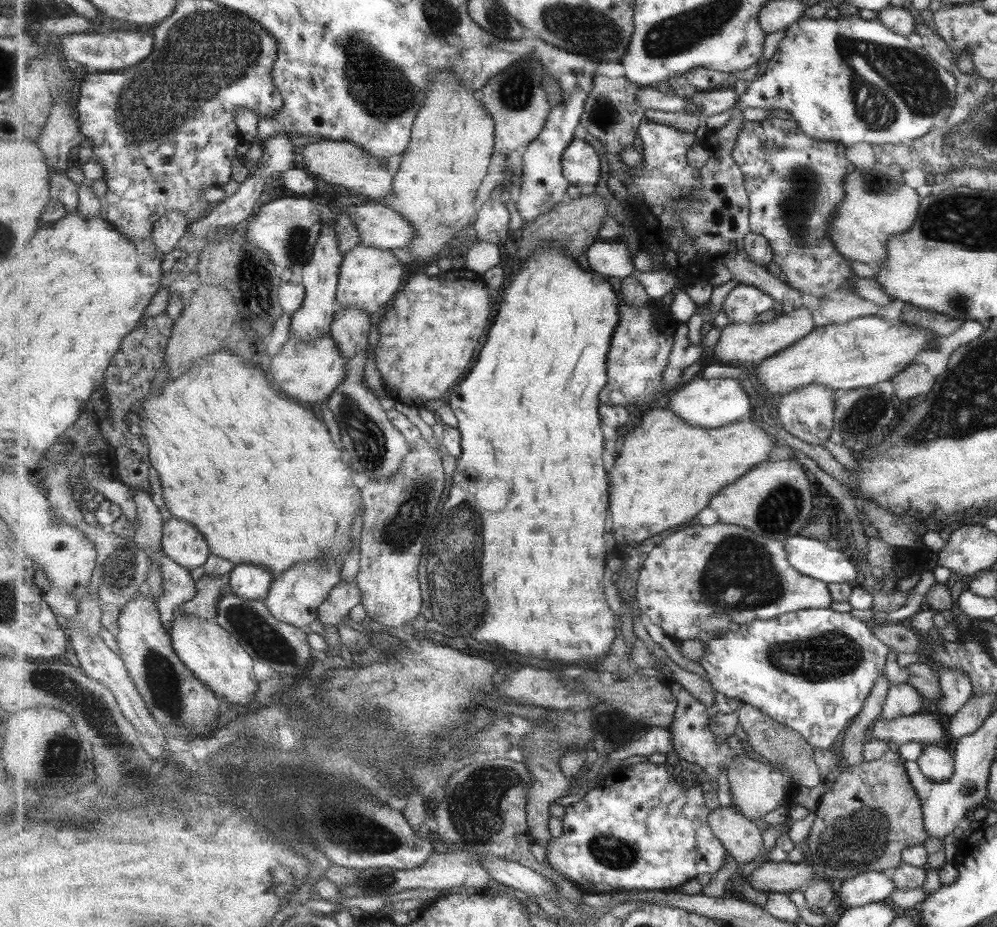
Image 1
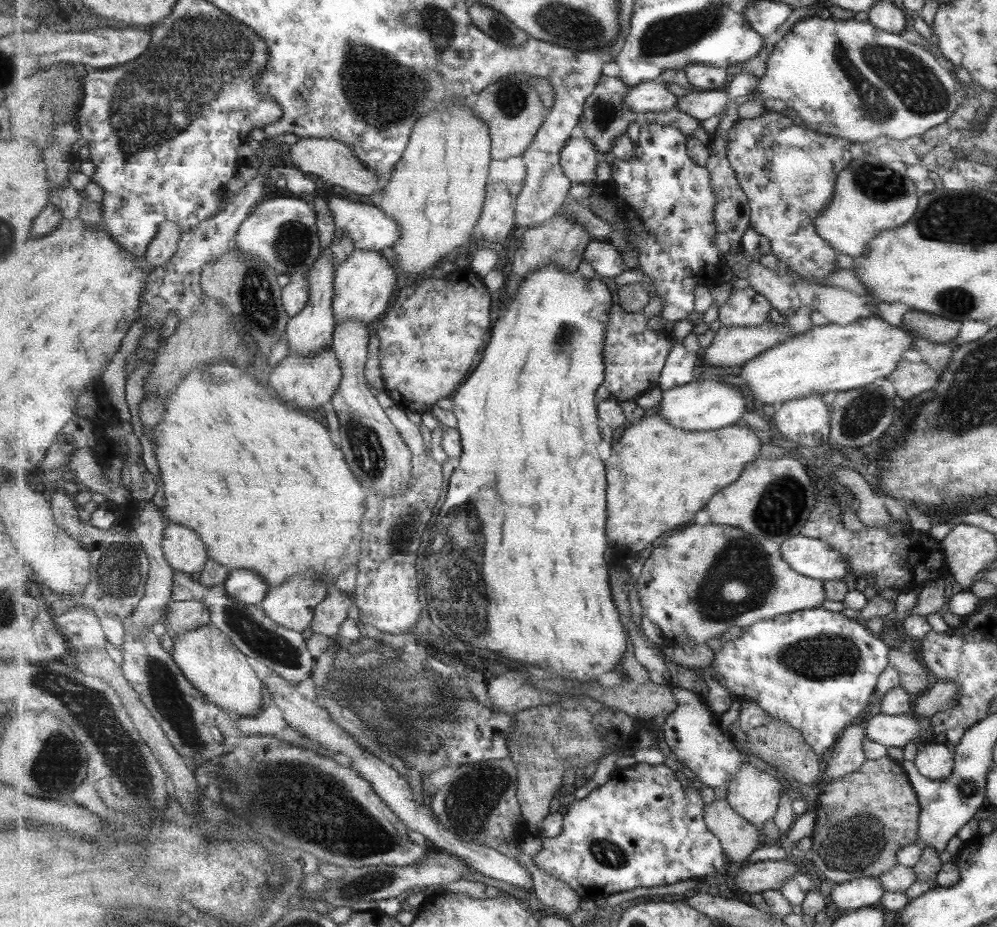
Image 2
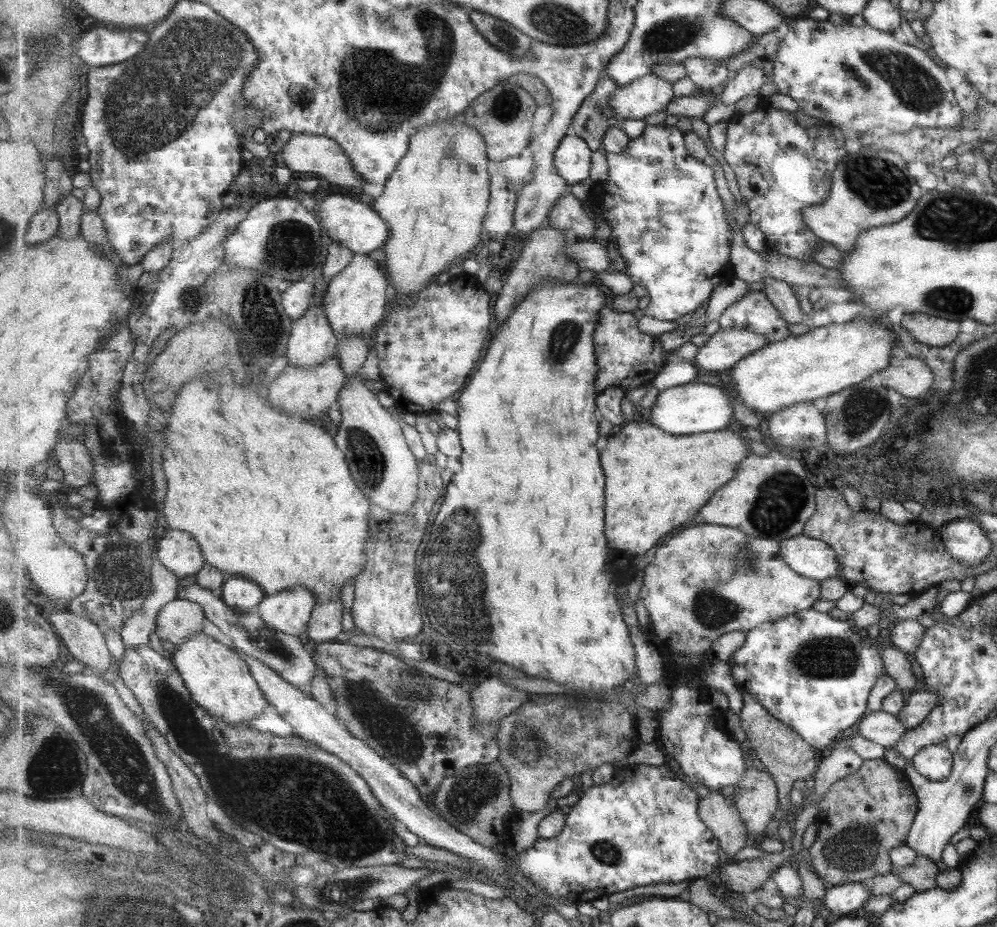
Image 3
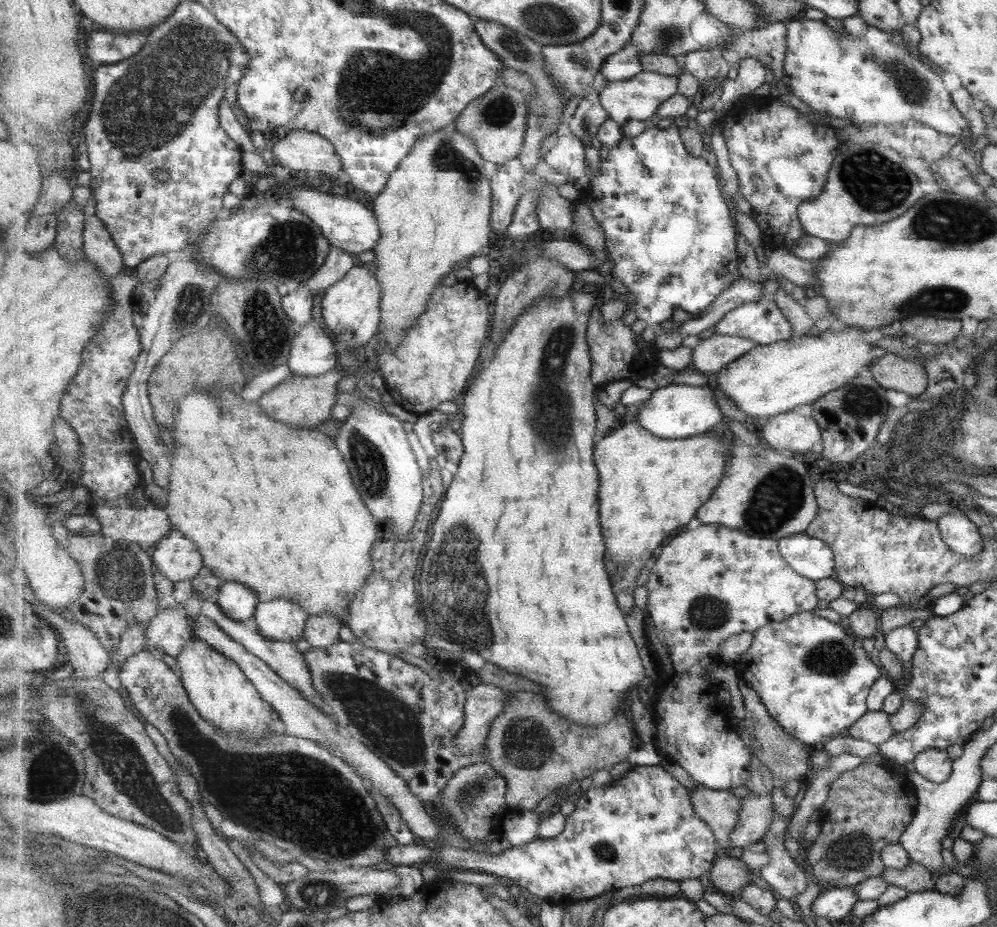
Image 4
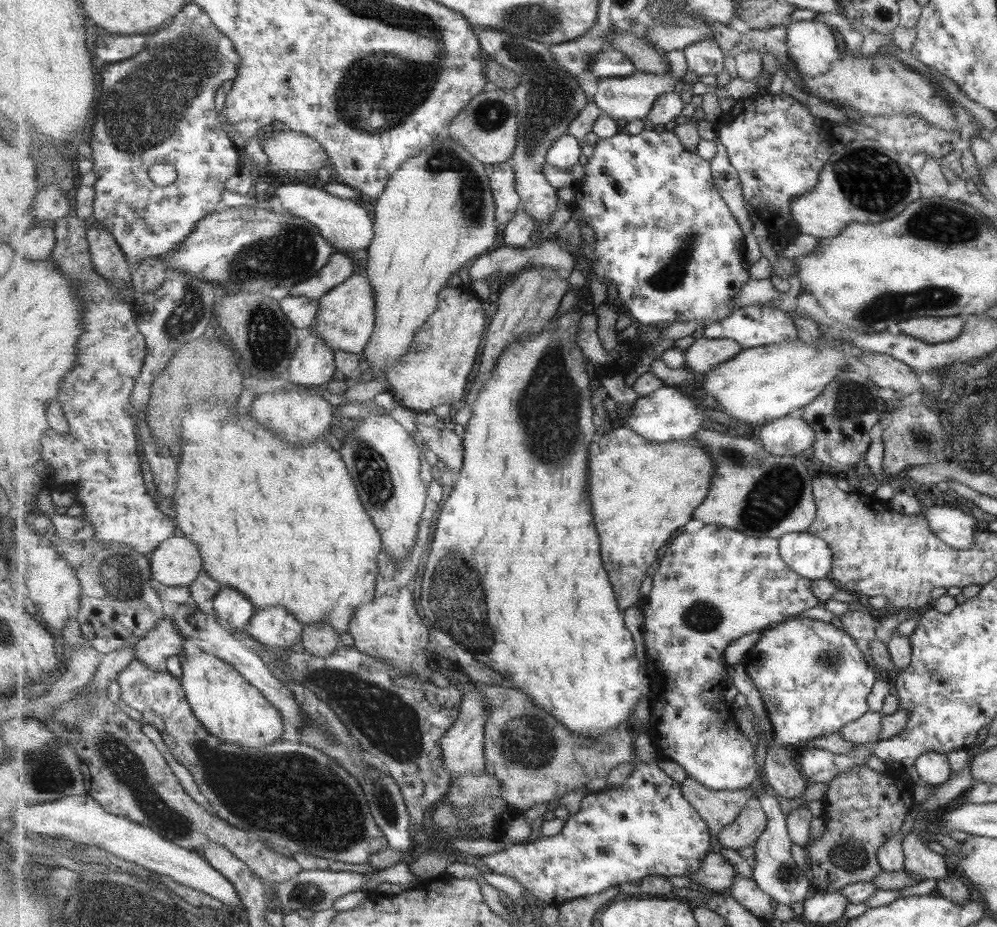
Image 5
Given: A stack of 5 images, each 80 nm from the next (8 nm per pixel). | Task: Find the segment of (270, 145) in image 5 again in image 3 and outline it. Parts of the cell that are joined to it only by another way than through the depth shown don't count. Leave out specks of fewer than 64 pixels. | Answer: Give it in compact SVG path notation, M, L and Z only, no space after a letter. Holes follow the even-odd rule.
M292 133L290 139L282 146L282 151L277 157L278 162L287 166L292 172L309 172L313 176L324 177L329 182L335 182L339 186L360 188L366 182L360 174L354 170L350 158L345 154L343 147L333 138L305 133Z

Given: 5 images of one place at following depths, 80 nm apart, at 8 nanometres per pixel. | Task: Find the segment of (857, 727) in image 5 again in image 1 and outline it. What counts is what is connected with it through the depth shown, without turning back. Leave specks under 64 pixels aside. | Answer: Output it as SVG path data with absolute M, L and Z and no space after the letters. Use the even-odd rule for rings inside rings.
M927 712L900 716L896 719L877 718L871 728L872 738L883 742L893 742L897 746L906 742L918 742L927 745L949 747L943 718Z

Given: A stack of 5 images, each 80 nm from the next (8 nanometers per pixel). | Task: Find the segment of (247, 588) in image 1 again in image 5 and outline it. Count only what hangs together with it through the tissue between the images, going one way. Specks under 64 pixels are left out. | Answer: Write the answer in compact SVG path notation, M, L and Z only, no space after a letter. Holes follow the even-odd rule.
M224 587L214 600L215 614L235 635L248 630L255 616L254 604L240 591Z

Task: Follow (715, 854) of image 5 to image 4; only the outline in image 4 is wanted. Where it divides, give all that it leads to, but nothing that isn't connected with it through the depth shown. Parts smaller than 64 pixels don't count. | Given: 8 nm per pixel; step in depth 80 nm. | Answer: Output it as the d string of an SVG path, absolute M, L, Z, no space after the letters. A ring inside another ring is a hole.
M715 857L710 880L722 894L737 897L747 884L752 884L749 874L752 869L737 857Z

